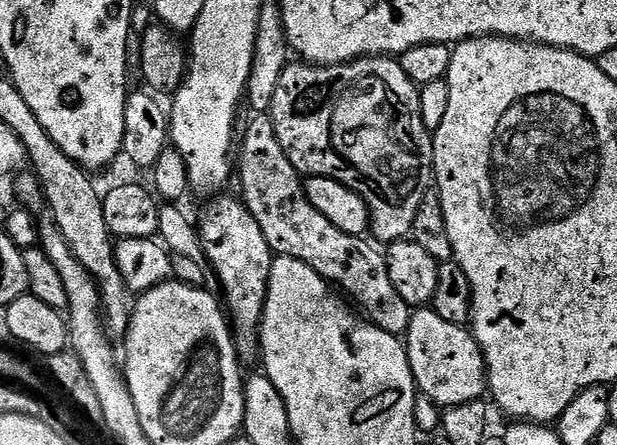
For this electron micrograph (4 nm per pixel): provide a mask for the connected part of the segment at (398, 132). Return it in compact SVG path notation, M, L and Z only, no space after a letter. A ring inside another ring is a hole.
M396 57L355 58L351 62L345 62L342 66L315 66L301 60L294 61L292 64L286 65L284 72L279 76L279 84L275 88L271 107L271 117L275 136L279 136L279 144L283 144L283 152L287 152L287 160L291 160L291 164L297 169L298 174L339 180L339 184L343 184L359 196L363 196L369 209L371 234L378 243L400 242L412 235L415 212L419 212L419 204L423 204L423 196L431 193L431 187L435 182L433 177L433 136L423 124L423 116L419 116L419 88L407 76L407 72L403 72L400 61Z

